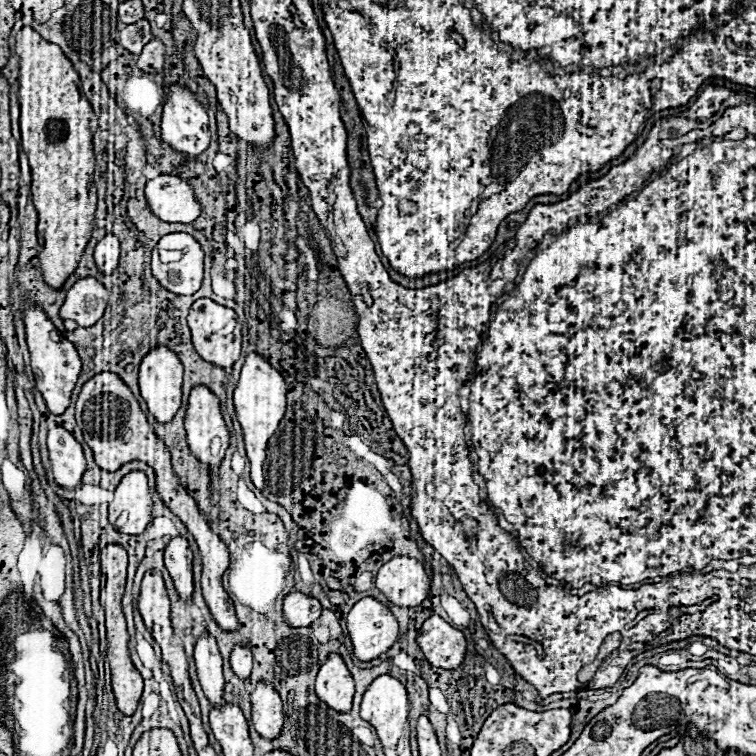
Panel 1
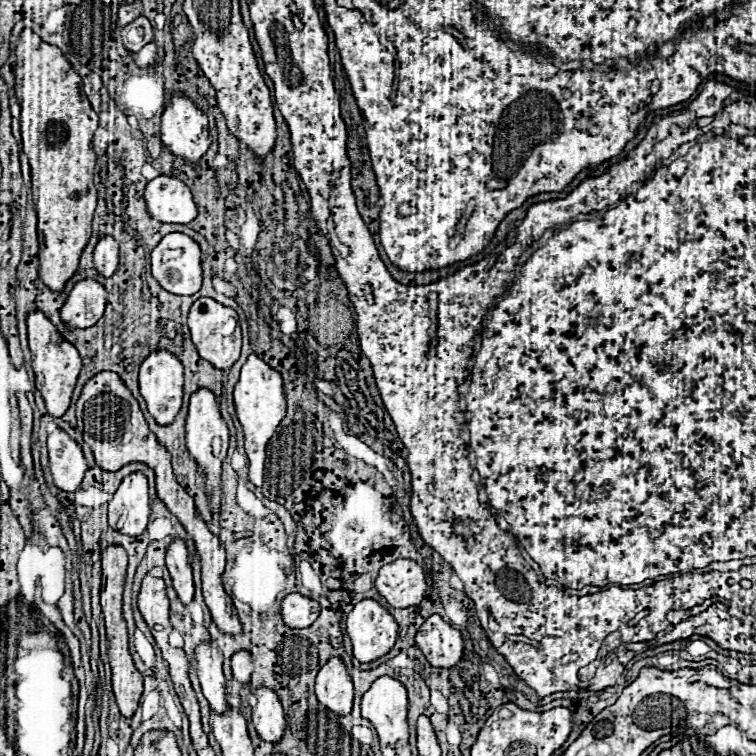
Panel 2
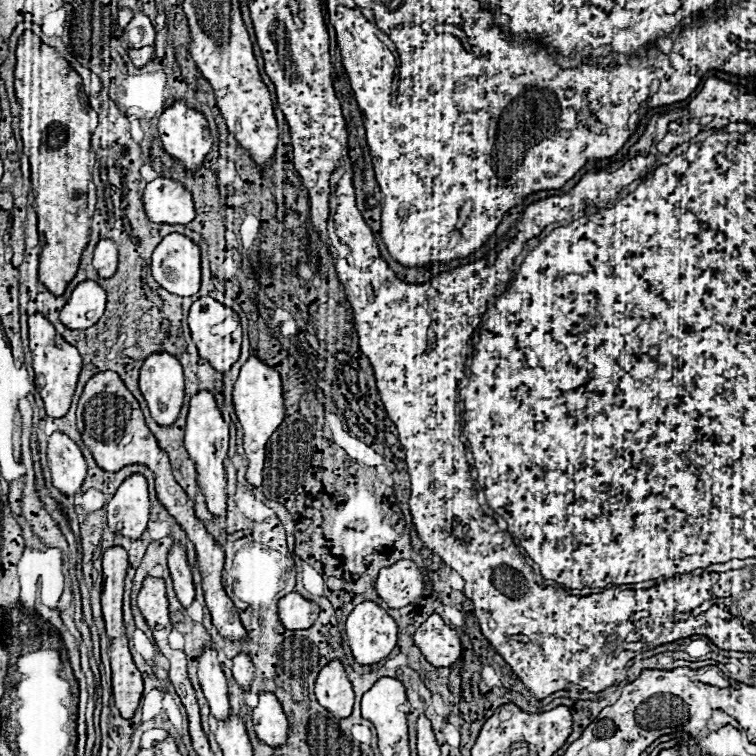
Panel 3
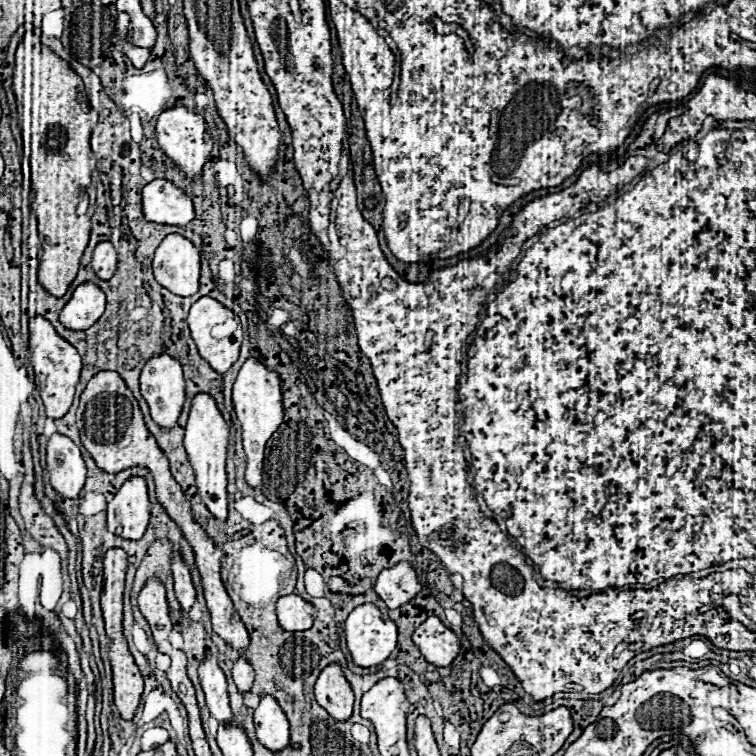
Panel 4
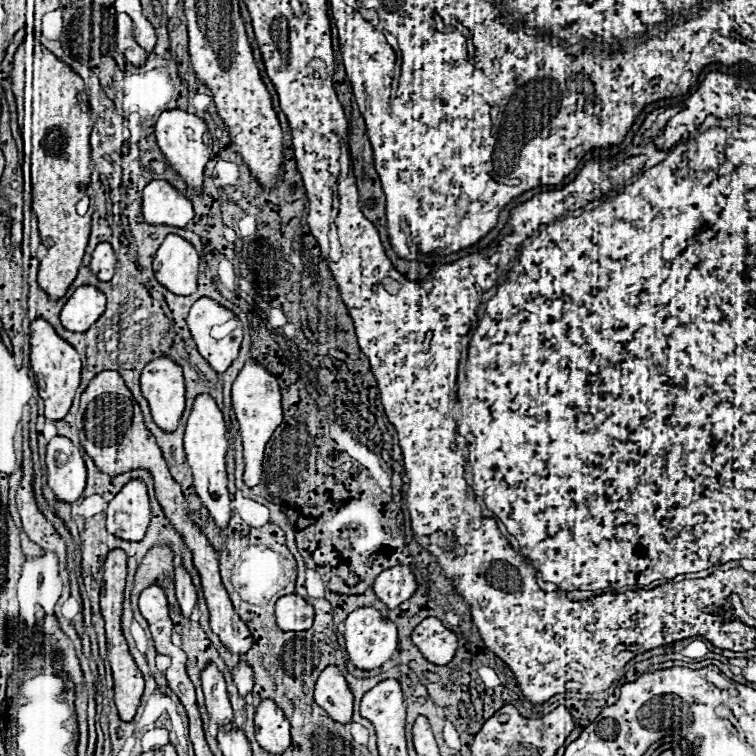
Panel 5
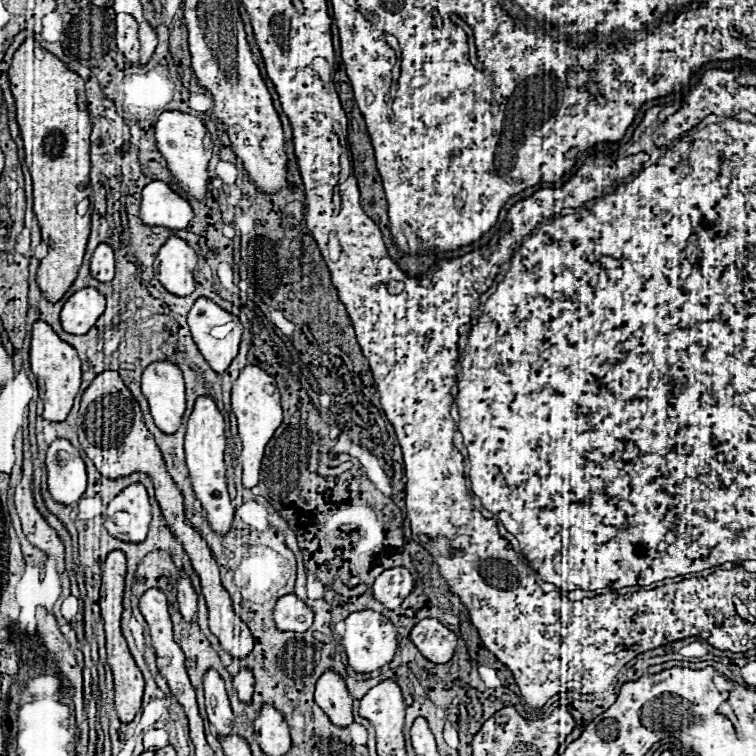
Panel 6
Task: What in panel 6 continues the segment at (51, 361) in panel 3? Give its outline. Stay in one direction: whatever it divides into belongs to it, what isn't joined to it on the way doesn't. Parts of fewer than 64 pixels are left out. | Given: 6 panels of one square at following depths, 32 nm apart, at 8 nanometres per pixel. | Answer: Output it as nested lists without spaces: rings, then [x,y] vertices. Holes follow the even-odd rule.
[[[36,320],[32,324],[32,344],[30,344],[30,368],[38,380],[38,392],[44,402],[44,420],[62,422],[66,420],[72,400],[80,388],[80,358],[76,350],[60,340],[50,324]]]

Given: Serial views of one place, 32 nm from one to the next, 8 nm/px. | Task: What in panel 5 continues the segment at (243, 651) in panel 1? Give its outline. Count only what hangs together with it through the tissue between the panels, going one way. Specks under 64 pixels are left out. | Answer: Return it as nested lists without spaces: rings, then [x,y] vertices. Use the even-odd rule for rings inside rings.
[[[240,660],[238,666],[232,670],[232,680],[240,692],[240,696],[246,696],[252,692],[252,684],[254,684],[254,670],[244,662]]]

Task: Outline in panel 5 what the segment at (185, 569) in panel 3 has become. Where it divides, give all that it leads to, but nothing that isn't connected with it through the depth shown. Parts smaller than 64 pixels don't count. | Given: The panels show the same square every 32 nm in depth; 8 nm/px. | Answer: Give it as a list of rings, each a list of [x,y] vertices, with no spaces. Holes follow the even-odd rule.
[[[174,564],[174,584],[176,584],[176,598],[182,608],[182,614],[190,616],[190,612],[196,606],[196,588],[192,584],[188,570],[182,564]]]

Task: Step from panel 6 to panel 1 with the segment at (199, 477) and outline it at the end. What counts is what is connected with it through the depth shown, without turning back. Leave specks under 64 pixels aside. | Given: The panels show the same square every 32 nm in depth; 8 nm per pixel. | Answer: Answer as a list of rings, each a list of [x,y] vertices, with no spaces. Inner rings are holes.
[[[196,384],[192,388],[184,424],[188,432],[188,446],[196,452],[196,458],[216,468],[216,464],[224,458],[230,436],[220,414],[220,402],[206,386]]]

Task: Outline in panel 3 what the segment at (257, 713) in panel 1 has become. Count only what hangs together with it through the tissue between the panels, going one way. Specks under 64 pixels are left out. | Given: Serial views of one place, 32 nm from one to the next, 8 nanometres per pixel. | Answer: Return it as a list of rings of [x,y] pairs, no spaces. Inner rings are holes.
[[[258,692],[258,706],[254,708],[254,728],[264,744],[280,746],[286,740],[288,720],[278,698],[272,692]]]

